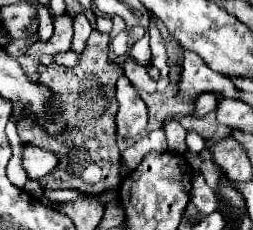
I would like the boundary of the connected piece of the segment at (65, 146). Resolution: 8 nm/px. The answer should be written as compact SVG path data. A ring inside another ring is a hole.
M92 31L90 39L86 41L84 51L80 53L80 63L72 69L60 67L60 65L40 65L38 71L38 85L48 87L54 93L54 101L46 105L44 117L58 117L66 121L66 129L58 135L50 135L46 129L36 125L32 121L34 117L22 117L18 121L18 135L22 143L32 143L36 147L48 149L58 157L58 167L44 175L38 183L48 189L80 189L82 193L102 193L106 189L114 189L120 185L120 175L118 175L118 159L120 151L116 147L116 125L114 117L118 111L118 101L116 101L116 79L124 75L124 69L116 63L110 63L108 59L108 35L102 35L98 31ZM96 163L102 171L100 181L96 183L86 183L82 179L84 169Z

